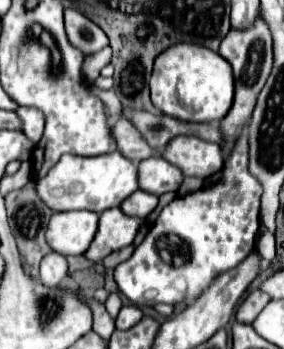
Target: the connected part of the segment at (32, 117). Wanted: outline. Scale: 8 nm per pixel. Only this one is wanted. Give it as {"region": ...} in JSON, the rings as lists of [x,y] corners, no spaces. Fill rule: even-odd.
{"region":[[[18,108],[16,110],[20,120],[22,120],[22,132],[32,140],[38,142],[44,132],[44,114],[38,112],[36,108]]]}

